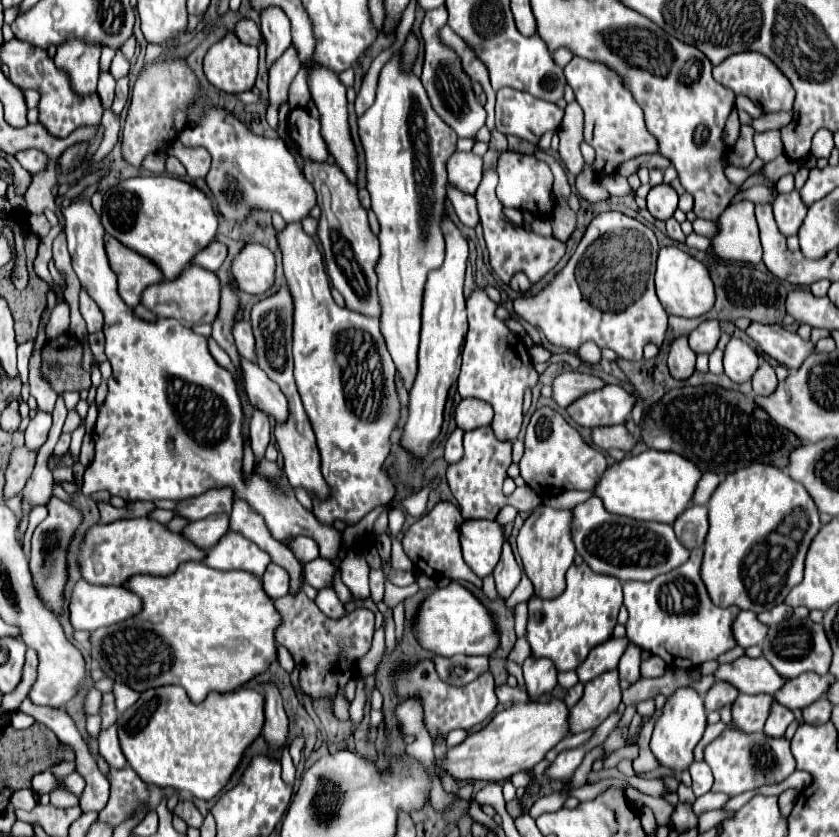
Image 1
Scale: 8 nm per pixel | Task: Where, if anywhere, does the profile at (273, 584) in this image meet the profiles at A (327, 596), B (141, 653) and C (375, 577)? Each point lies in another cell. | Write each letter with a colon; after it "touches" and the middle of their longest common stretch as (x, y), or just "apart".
A: apart
B: touches (264, 590)
C: apart

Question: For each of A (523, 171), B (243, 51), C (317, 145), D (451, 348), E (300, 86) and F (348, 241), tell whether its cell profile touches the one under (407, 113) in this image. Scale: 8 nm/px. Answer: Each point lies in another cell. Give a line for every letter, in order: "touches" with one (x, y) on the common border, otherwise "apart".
A: apart
B: apart
C: apart
D: touches (422, 298)
E: apart
F: touches (377, 277)

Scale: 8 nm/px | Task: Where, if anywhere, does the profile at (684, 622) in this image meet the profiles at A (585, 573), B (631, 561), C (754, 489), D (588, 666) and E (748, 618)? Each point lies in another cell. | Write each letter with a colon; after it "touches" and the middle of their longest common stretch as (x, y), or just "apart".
A: touches (622, 593)
B: touches (660, 574)
C: touches (706, 588)
D: touches (619, 659)
E: touches (731, 628)

